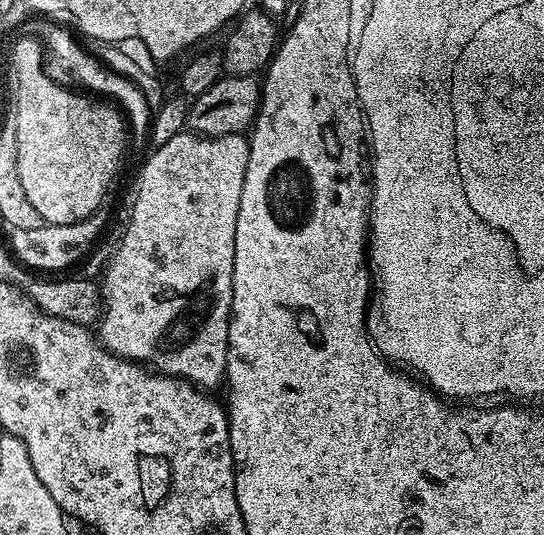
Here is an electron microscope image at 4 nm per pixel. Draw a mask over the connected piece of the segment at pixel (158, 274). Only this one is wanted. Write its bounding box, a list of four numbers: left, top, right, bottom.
[98,132,250,388]

